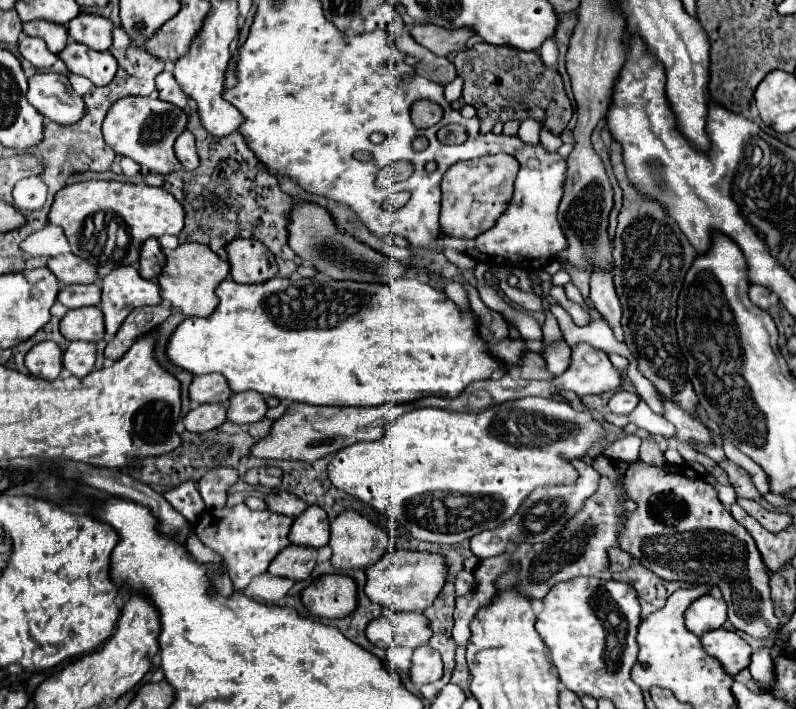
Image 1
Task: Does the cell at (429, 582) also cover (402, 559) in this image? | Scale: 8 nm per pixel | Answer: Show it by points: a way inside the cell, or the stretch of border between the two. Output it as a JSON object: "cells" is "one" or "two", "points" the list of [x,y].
{"cells":"one","points":[[423,558]]}

